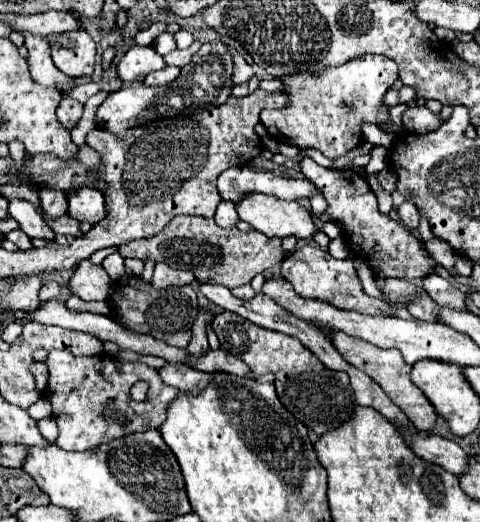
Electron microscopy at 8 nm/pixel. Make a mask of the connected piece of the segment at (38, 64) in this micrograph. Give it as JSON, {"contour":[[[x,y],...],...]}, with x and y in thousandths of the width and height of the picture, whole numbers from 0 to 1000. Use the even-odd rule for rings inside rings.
{"contour":[[[50,65],[50,73],[63,111],[63,142],[71,157],[88,161],[92,169],[117,169],[121,176],[138,176],[150,165],[183,157],[183,149],[146,149],[113,126],[104,111],[104,84],[96,73],[71,73],[67,65]]]}

